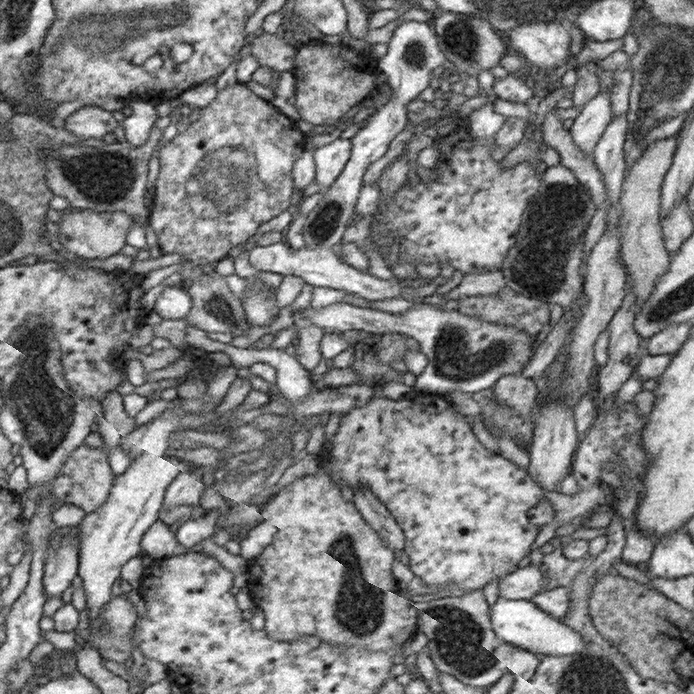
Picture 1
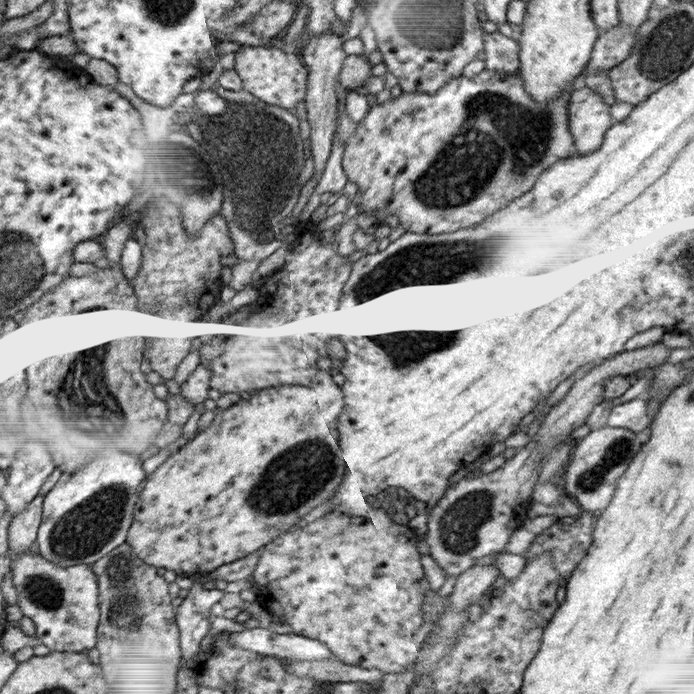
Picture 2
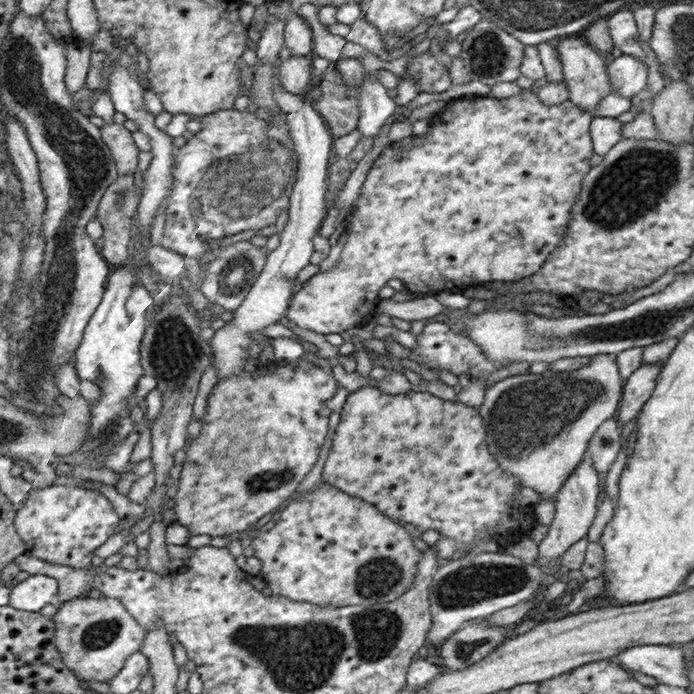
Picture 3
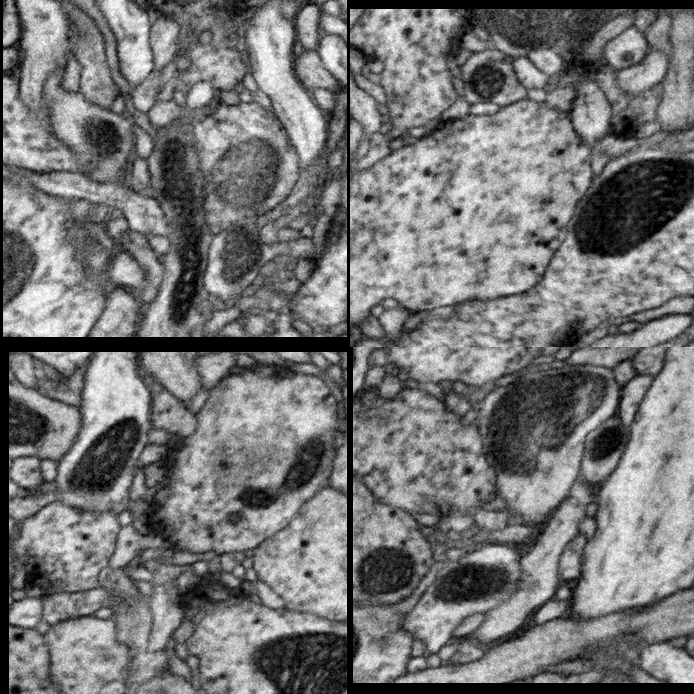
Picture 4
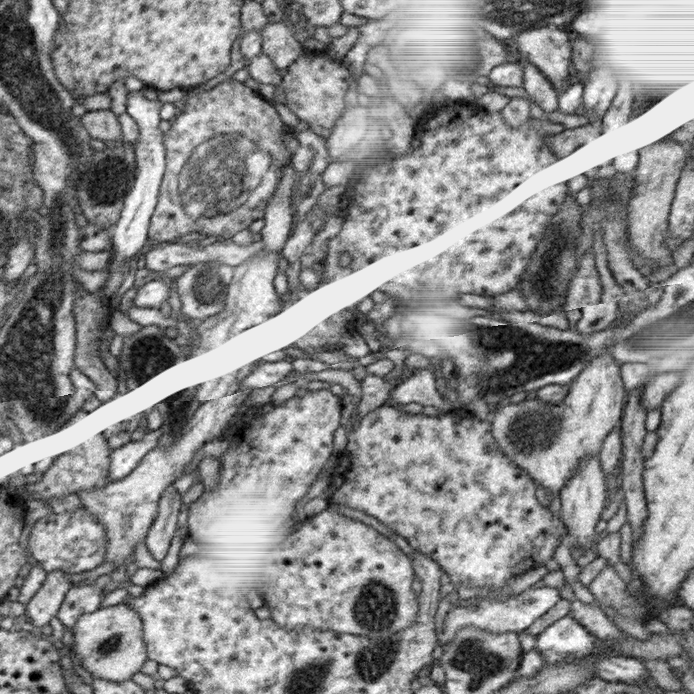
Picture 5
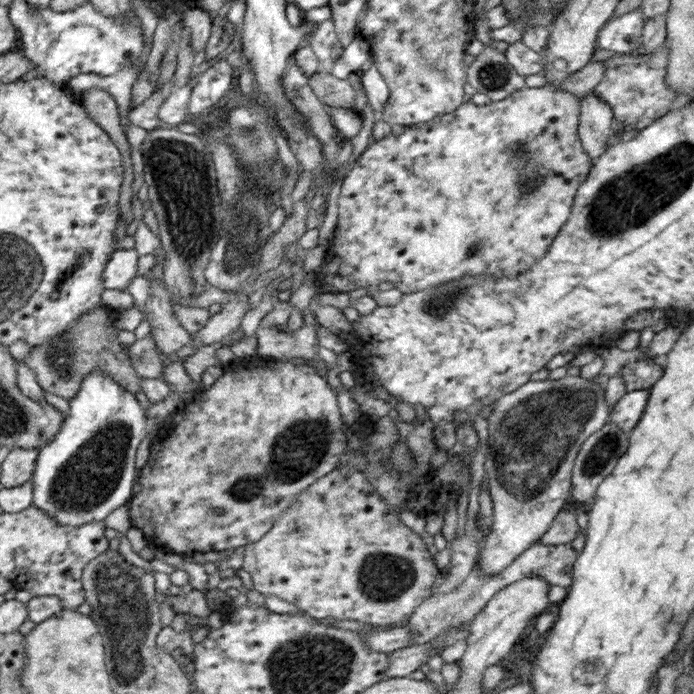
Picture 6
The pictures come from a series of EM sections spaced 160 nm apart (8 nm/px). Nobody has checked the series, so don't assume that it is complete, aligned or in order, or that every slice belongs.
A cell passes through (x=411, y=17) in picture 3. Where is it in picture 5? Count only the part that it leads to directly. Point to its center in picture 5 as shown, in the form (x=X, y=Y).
(x=373, y=2)

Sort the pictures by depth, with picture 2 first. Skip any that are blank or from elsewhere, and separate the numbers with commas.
2, 6, 4, 3, 5, 1

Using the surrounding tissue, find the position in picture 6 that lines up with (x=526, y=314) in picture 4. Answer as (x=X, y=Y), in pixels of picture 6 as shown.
(x=524, y=305)

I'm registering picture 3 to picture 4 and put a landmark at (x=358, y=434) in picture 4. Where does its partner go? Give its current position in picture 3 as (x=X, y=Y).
(x=359, y=435)

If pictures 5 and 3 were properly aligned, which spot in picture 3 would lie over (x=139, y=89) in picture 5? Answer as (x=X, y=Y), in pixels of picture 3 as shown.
(x=146, y=107)

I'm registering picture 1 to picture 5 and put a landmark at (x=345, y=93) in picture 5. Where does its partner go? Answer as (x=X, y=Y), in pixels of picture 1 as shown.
(x=350, y=98)

